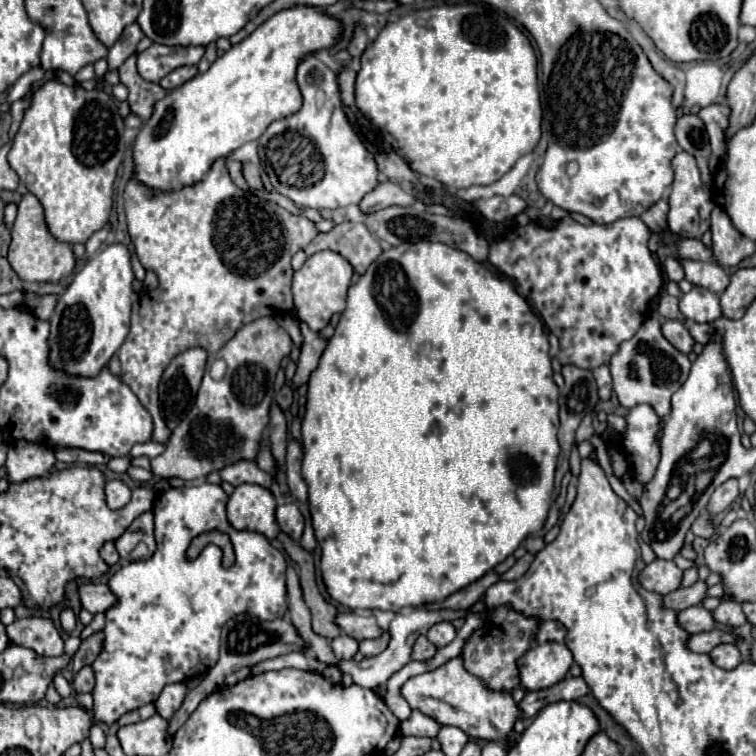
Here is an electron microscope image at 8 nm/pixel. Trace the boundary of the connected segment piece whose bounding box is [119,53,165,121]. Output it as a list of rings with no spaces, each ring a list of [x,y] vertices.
[[[133,53],[129,59],[125,59],[125,63],[119,67],[119,75],[121,75],[121,83],[125,83],[129,89],[127,101],[131,105],[131,113],[135,113],[143,121],[147,121],[151,117],[155,103],[159,99],[163,99],[165,89],[157,83],[149,83],[145,79],[141,79],[137,73],[137,67],[135,67],[135,59],[137,59],[137,53]]]

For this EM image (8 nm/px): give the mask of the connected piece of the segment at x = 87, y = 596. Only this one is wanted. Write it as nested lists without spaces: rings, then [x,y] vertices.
[[[101,583],[81,585],[79,597],[81,597],[81,605],[91,613],[105,613],[109,607],[117,603],[115,593],[107,585],[101,585]]]

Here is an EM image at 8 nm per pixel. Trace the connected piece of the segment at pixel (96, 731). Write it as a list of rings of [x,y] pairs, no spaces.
[[[93,723],[93,725],[91,725],[89,741],[91,741],[91,745],[93,745],[93,747],[105,747],[105,731],[103,731],[97,723]]]

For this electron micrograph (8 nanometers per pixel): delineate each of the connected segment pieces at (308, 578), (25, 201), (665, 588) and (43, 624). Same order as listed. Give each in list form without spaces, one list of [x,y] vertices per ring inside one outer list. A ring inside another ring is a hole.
[[[279,533],[277,537],[287,555],[299,565],[299,577],[301,577],[301,589],[303,589],[303,599],[307,603],[307,607],[311,609],[313,615],[313,631],[325,639],[333,639],[337,635],[341,635],[339,625],[335,623],[335,615],[337,615],[337,607],[331,605],[329,601],[325,601],[325,597],[321,595],[319,587],[317,587],[317,579],[315,579],[315,565],[313,565],[313,557],[299,547],[297,543],[293,543],[285,533]]]
[[[33,193],[23,195],[23,199],[19,201],[19,213],[13,223],[13,239],[9,245],[9,263],[25,283],[57,283],[59,279],[71,275],[75,269],[73,247],[69,243],[57,241],[51,235],[45,223],[43,205]]]
[[[655,559],[653,563],[645,565],[645,569],[639,573],[639,585],[647,591],[667,595],[681,585],[683,571],[673,563],[665,559]]]
[[[43,617],[15,619],[11,625],[7,625],[7,637],[11,639],[11,643],[29,647],[43,657],[63,653],[63,639],[59,631],[55,629],[53,621]]]

